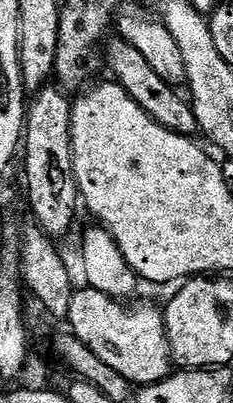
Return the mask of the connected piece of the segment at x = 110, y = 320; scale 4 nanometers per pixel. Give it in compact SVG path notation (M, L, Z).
M89 286L79 287L72 298L69 331L90 347L100 362L108 362L108 366L112 366L112 370L130 381L131 385L145 386L160 382L172 371L166 317L150 304L143 308L126 307L130 306L111 299L108 294L100 294L100 290Z

